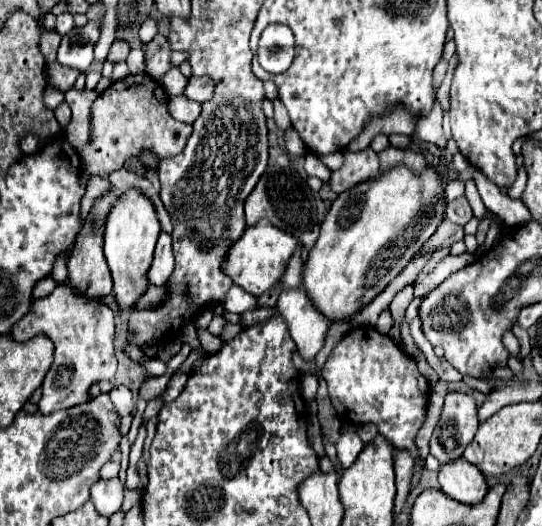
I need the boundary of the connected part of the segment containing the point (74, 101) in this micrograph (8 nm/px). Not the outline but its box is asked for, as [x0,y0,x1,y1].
[65,87,97,125]

